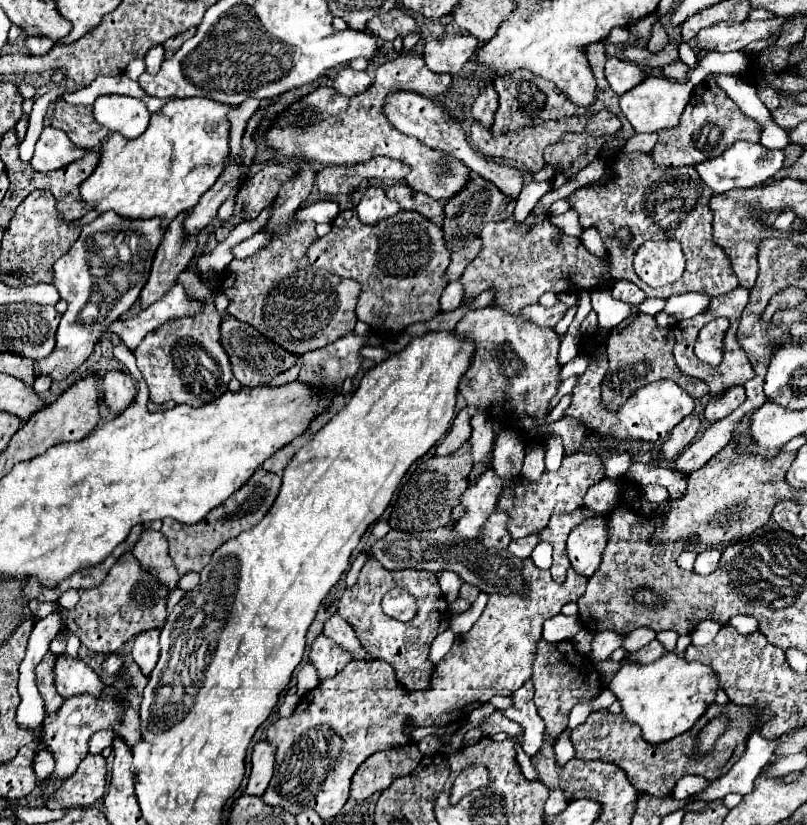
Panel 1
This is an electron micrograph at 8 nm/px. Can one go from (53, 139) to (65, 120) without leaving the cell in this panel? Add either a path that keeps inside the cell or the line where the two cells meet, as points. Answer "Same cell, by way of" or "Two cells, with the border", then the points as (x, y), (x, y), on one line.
Two cells, with the border (52, 125), (54, 128), (65, 132), (65, 135), (78, 148), (84, 148), (87, 151)

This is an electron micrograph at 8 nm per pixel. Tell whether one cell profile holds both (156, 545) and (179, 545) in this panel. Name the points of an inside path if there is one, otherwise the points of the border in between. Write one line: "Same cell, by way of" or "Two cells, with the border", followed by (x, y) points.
Two cells, with the border (161, 531), (162, 534), (167, 538), (170, 556), (172, 557), (176, 570), (178, 571), (178, 574), (181, 577)

